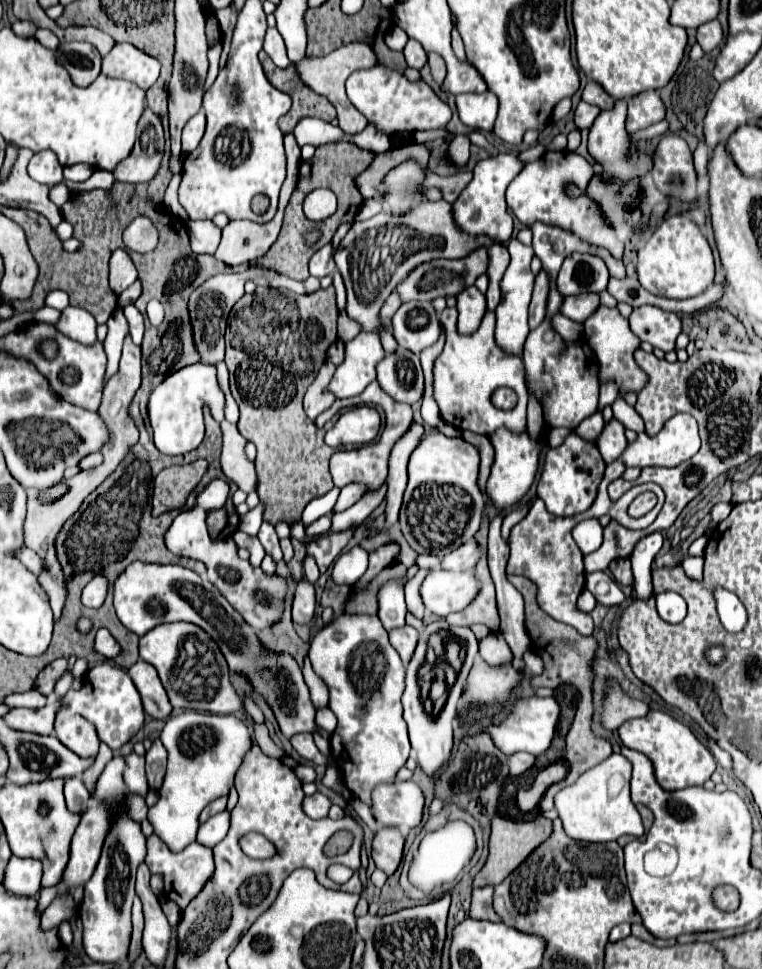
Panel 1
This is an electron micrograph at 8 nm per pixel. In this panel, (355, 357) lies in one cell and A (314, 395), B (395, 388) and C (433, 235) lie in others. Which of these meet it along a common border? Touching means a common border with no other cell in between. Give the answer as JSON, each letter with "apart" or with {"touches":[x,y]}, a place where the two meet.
{"A":{"touches":[329,384]},"B":{"touches":[376,367]},"C":{"touches":[368,332]}}

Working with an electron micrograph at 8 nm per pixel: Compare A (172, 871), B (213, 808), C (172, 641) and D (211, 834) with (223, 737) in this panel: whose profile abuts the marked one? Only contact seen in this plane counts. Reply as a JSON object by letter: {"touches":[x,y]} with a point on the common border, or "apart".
{"A":{"touches":[169,848]},"B":{"touches":[207,805]},"C":{"touches":[207,712]},"D":{"touches":[196,832]}}

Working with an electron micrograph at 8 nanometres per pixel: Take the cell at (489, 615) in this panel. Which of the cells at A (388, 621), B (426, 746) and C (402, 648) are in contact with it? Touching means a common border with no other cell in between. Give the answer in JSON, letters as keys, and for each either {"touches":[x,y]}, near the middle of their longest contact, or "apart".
{"A":"apart","B":{"touches":[454,626]},"C":"apart"}

